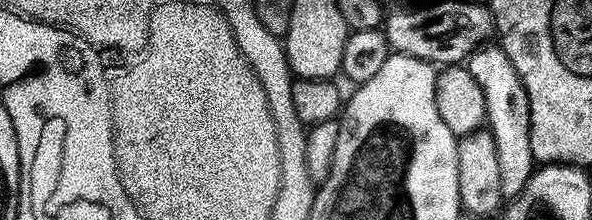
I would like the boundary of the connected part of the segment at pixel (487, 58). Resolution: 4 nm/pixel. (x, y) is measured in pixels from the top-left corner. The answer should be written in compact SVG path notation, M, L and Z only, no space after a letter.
M483 45L468 59L468 68L476 76L476 84L484 92L486 119L490 135L496 140L496 156L500 156L500 188L503 199L513 200L522 193L527 180L536 169L530 143L530 105L528 92L512 68L512 60L502 51L501 45Z

